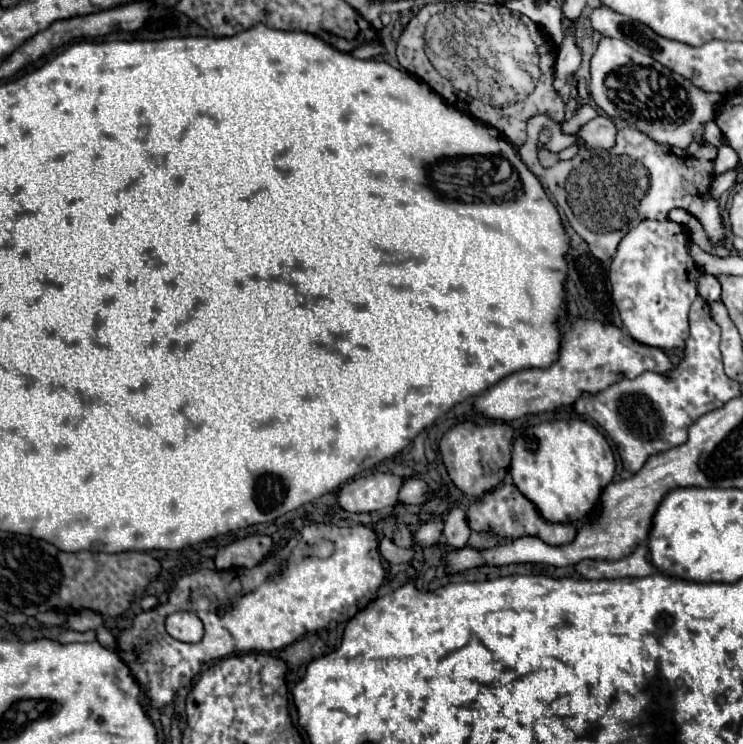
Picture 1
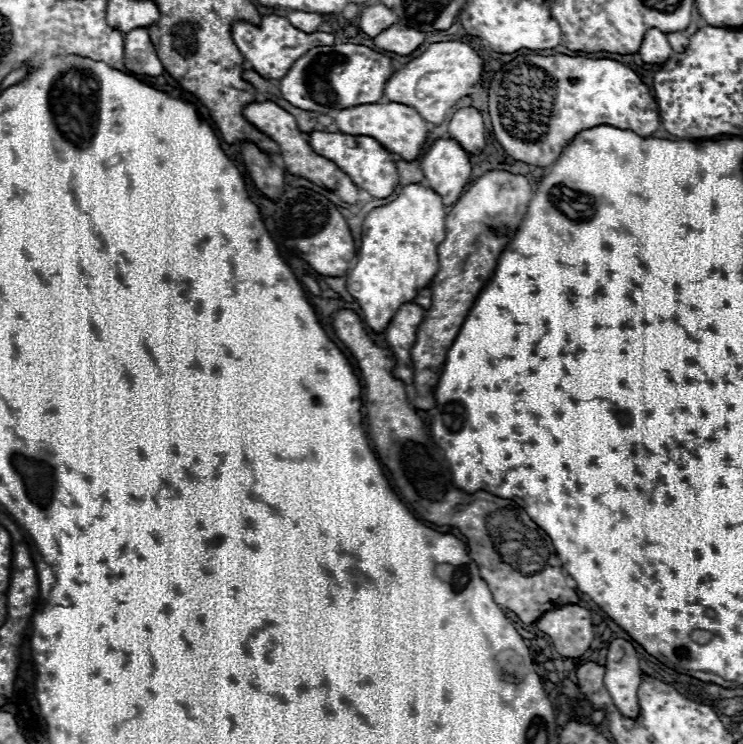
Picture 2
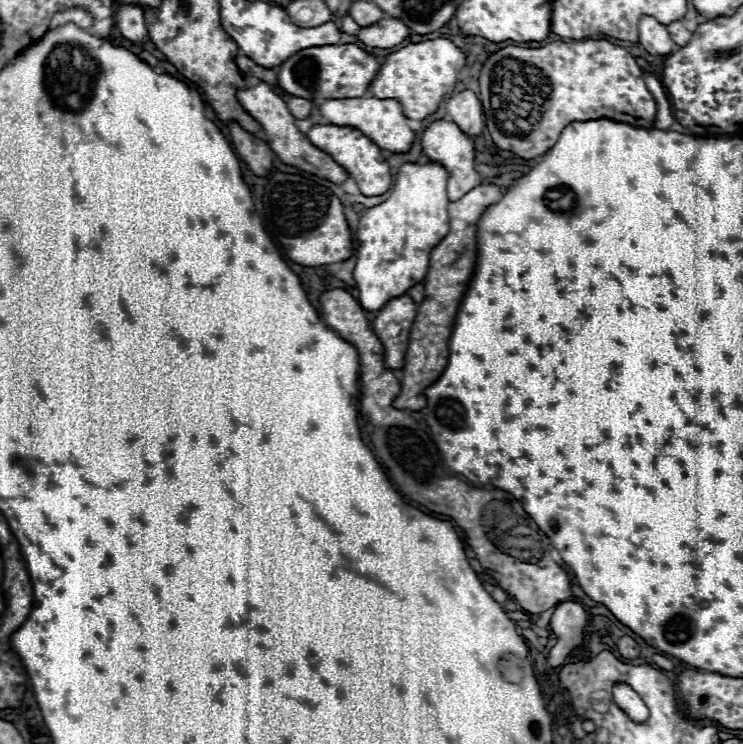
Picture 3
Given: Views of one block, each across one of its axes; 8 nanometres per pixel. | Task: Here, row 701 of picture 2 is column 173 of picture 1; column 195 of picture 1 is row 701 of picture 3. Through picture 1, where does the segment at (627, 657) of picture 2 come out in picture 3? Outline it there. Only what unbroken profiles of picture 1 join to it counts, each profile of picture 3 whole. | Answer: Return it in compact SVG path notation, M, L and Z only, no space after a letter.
M624 682L612 686L612 700L618 704L618 708L636 724L642 724L648 720L648 708L640 700L640 696Z

